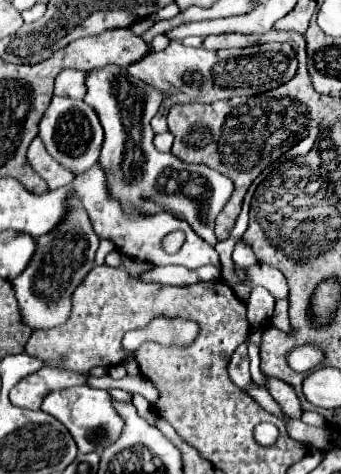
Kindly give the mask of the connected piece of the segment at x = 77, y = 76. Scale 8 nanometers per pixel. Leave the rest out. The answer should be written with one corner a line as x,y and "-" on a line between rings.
63,69
55,79
55,95
71,97
71,99
83,99
87,93
85,77
87,77
87,71

